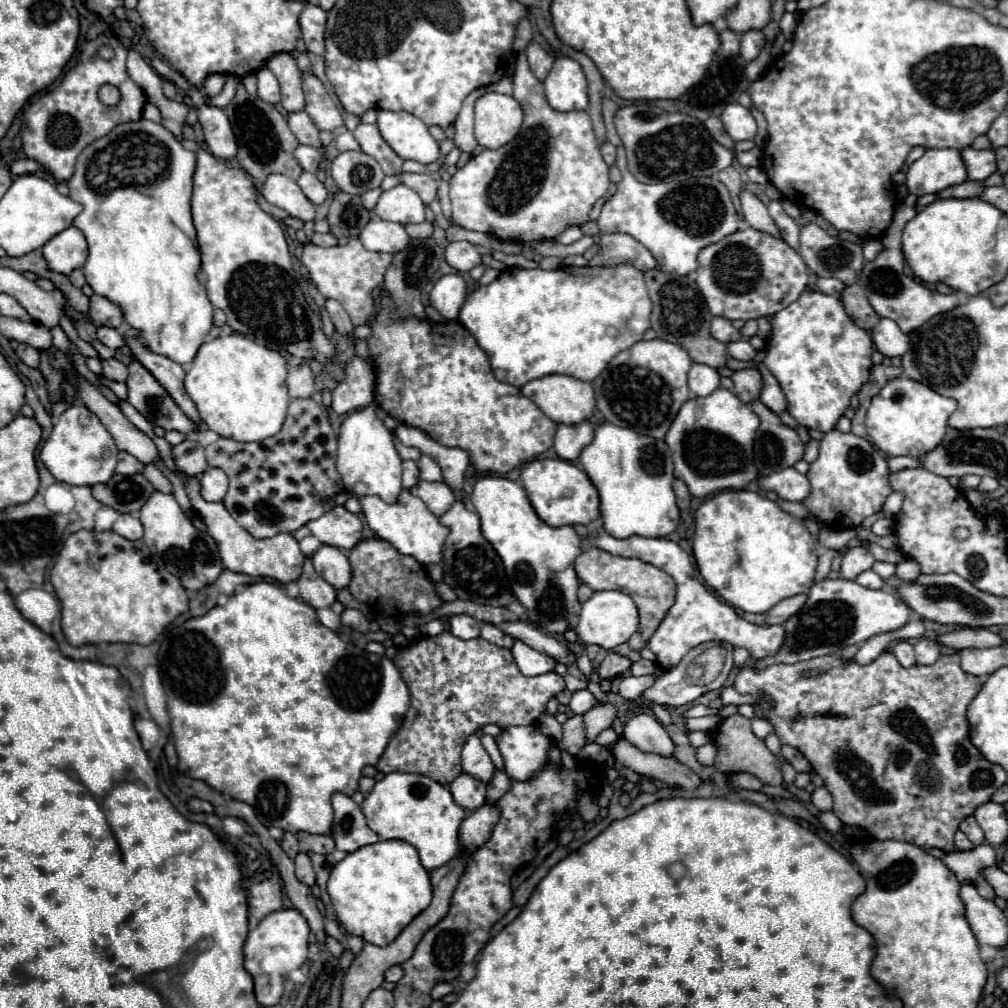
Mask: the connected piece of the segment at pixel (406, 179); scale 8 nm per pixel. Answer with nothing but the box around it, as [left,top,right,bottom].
[401,173,435,205]

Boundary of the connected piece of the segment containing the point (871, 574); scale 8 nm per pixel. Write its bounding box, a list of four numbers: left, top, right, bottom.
[855,571,885,589]

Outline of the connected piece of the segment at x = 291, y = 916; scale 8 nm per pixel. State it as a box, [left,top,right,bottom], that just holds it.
[245,907,309,1007]

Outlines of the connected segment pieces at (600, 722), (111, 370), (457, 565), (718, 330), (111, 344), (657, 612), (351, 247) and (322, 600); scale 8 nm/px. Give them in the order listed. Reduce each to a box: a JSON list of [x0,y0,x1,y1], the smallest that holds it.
[[583,703,615,743],[103,359,127,381],[439,501,519,607],[711,317,743,343],[97,327,125,349],[575,549,675,651],[303,237,393,325],[297,557,337,609]]

